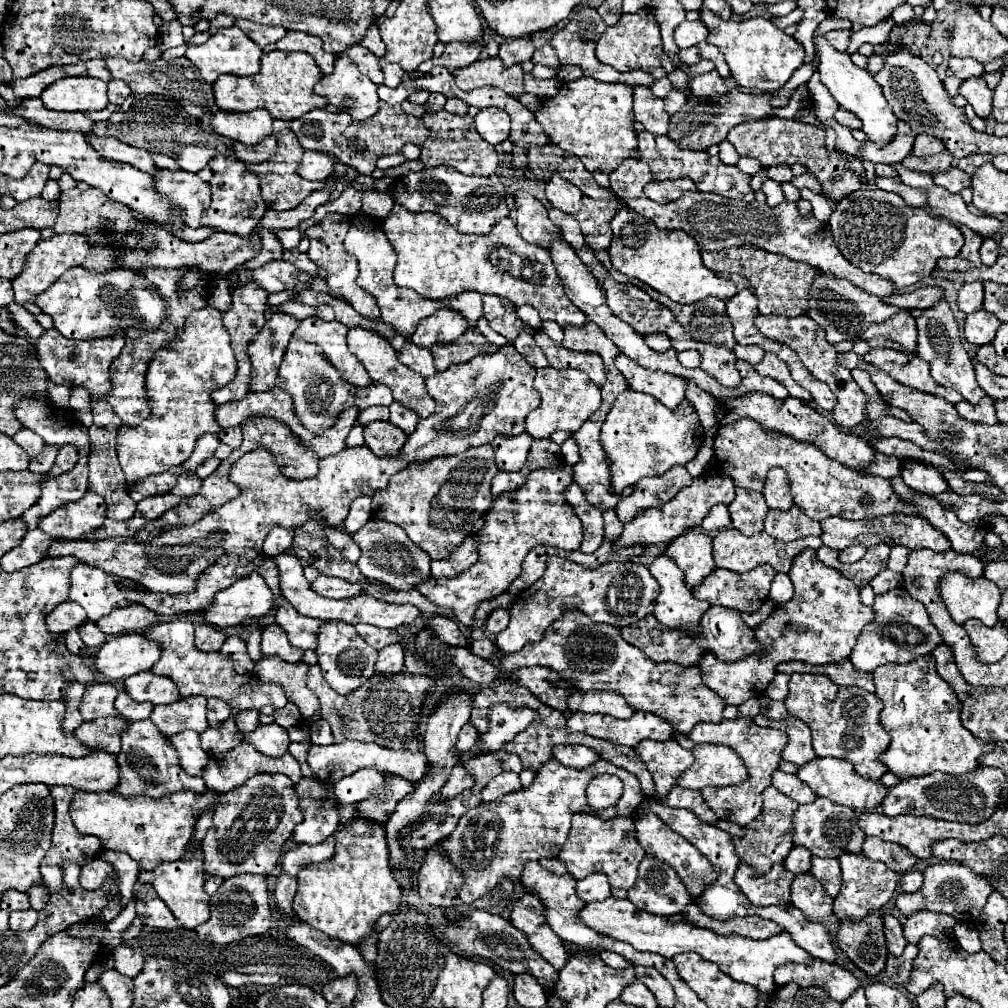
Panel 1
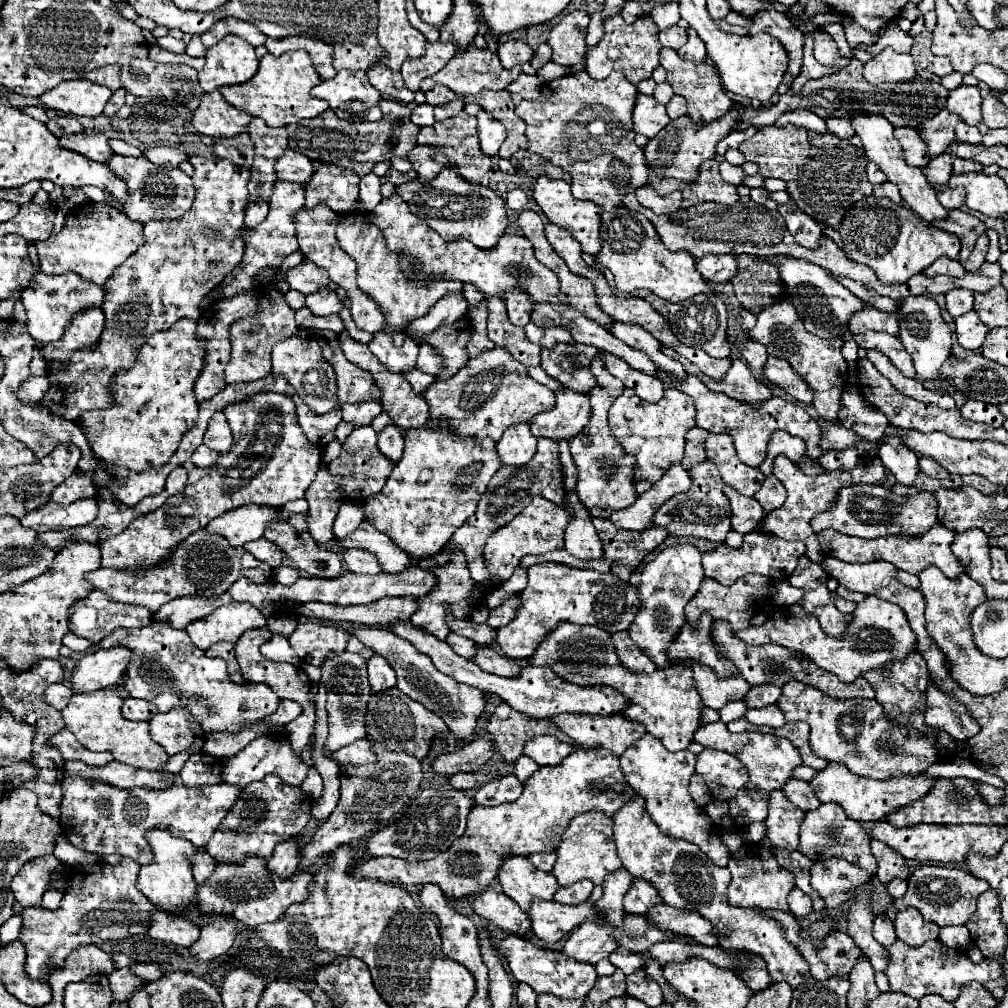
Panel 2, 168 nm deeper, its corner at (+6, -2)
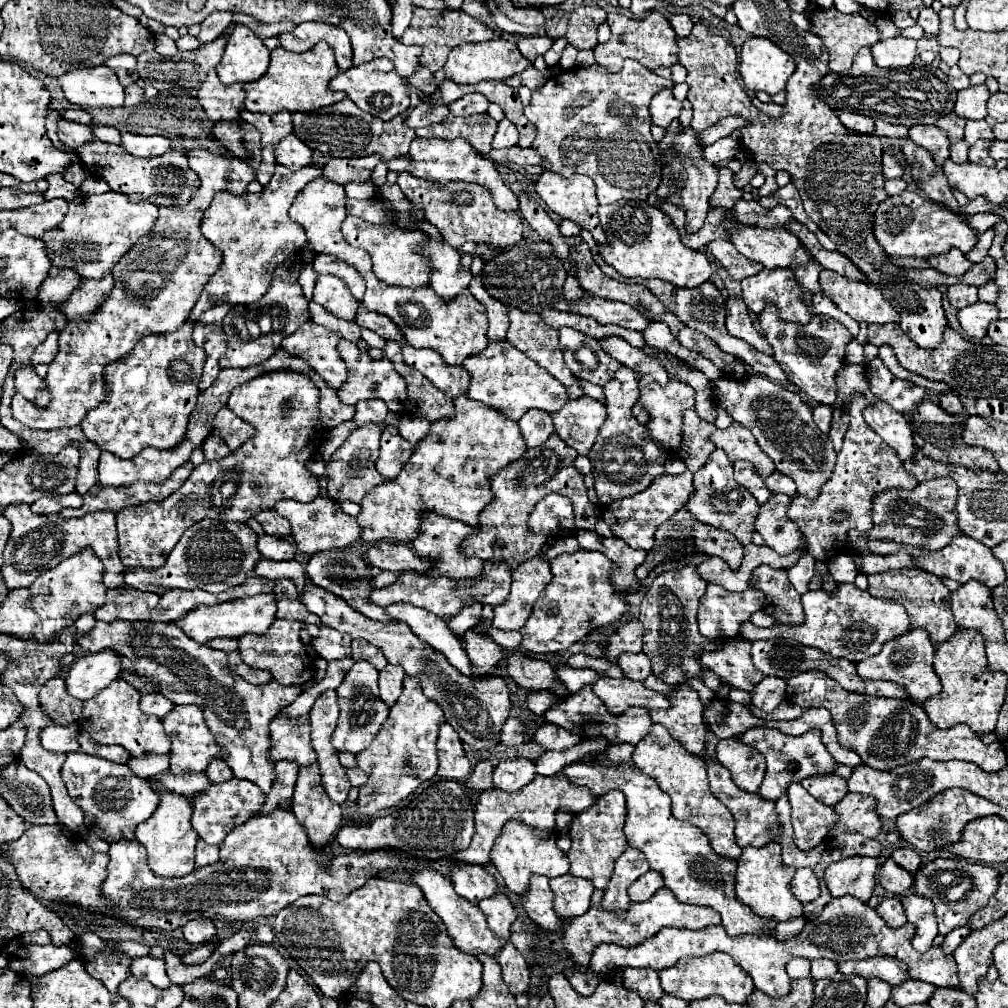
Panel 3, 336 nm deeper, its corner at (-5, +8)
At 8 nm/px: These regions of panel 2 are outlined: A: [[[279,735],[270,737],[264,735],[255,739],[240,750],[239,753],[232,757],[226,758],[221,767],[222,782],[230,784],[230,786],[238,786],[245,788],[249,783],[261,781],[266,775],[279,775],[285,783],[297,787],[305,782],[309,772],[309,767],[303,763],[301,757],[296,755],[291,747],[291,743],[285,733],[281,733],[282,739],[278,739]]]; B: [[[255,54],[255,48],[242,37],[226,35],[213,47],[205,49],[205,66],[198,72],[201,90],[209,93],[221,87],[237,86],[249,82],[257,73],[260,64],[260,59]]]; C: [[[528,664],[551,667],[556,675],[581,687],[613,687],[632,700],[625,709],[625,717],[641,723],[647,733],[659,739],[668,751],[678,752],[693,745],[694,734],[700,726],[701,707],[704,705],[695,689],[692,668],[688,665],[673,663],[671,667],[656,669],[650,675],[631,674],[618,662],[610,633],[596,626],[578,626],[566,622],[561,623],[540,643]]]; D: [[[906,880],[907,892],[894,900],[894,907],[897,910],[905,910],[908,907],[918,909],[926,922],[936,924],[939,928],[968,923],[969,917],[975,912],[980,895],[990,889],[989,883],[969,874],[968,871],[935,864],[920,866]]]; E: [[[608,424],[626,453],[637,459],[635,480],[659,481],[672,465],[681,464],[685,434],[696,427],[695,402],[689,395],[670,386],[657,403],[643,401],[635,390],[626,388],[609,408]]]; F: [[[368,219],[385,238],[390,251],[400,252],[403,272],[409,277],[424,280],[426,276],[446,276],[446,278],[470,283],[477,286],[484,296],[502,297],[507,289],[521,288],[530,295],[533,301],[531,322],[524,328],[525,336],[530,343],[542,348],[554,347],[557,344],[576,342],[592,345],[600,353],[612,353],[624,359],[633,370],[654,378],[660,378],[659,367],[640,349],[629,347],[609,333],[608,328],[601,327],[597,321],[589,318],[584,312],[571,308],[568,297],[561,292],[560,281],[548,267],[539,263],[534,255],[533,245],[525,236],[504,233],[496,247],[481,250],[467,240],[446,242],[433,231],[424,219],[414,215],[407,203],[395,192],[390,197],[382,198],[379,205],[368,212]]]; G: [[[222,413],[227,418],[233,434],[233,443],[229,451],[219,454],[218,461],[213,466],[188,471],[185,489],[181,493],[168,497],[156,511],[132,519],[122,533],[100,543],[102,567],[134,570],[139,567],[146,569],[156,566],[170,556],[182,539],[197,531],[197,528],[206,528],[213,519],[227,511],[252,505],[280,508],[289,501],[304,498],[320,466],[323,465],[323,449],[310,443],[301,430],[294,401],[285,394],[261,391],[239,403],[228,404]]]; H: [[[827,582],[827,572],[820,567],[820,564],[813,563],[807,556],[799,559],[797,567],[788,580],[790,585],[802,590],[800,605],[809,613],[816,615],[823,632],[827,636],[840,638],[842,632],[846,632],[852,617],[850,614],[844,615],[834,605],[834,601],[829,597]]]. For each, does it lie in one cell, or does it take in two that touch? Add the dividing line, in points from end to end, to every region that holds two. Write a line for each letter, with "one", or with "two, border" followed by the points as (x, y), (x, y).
A: one
B: one
C: one
D: one
E: one
F: two, border (531, 322), (546, 327), (564, 326), (575, 342)
G: one
H: one

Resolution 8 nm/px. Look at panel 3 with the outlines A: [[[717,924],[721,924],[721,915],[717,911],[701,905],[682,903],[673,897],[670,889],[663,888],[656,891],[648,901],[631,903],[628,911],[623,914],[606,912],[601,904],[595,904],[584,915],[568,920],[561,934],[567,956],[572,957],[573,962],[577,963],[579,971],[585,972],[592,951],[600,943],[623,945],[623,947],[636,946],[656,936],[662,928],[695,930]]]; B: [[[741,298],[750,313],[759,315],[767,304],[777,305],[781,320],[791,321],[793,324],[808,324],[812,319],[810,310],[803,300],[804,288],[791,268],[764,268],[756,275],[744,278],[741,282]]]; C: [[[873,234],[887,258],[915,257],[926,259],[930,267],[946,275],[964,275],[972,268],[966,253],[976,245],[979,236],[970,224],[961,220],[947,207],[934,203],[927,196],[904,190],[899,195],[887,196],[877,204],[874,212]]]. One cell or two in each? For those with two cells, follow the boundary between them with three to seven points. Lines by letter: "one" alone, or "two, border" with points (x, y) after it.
A: one
B: one
C: two, border (965, 254), (958, 248), (952, 247), (946, 252), (929, 256), (926, 259)

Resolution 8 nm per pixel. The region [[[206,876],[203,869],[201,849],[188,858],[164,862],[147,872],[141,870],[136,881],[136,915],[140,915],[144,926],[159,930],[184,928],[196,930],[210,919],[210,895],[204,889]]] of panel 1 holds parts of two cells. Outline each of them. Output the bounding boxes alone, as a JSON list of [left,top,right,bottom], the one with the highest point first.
[[135,849,210,930],[136,882,182,930]]

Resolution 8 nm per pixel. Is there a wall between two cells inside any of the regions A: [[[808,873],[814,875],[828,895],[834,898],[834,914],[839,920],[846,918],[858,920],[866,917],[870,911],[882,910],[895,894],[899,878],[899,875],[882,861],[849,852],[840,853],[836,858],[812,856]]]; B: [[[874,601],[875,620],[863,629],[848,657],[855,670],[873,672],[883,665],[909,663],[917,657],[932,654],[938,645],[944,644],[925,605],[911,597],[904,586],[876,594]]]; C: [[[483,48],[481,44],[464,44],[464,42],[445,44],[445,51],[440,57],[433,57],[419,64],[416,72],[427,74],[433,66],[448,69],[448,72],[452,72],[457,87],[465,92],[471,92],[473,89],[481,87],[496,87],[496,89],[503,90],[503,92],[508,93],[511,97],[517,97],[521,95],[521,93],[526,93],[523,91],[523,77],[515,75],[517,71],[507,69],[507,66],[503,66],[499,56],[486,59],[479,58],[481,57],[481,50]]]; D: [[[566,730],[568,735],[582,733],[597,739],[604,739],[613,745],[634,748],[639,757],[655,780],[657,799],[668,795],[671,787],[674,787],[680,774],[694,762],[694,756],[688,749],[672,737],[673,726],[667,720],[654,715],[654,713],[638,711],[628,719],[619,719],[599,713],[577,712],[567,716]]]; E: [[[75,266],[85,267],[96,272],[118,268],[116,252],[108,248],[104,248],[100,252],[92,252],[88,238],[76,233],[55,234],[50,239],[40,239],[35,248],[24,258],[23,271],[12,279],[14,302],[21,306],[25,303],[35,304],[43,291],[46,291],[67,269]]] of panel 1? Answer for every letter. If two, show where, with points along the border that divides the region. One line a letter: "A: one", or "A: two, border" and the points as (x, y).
A: two, border (836, 858), (841, 869), (841, 880), (840, 888), (834, 898)
B: one
C: two, border (479, 59), (465, 67), (452, 72)
D: two, border (672, 738), (667, 740), (643, 739), (634, 748)
E: one

